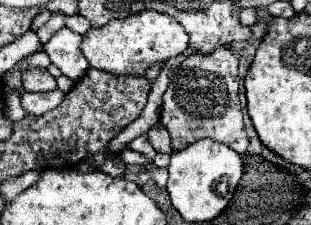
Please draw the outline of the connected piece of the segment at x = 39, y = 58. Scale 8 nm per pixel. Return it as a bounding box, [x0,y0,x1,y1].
[19,51,49,69]

